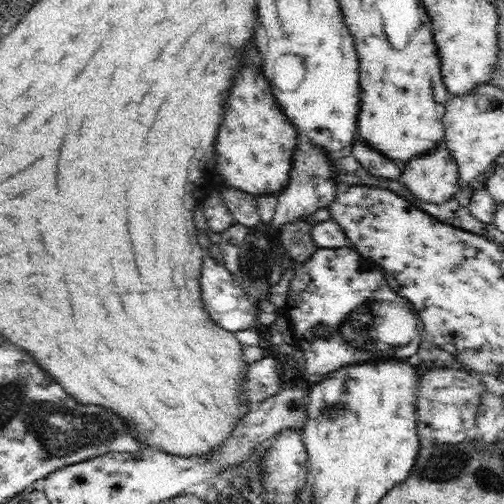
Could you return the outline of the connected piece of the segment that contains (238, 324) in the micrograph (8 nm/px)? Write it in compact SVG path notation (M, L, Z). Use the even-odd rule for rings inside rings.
M203 256L202 263L202 298L207 313L218 325L230 332L238 332L254 328L257 321L256 301L245 289L245 282L242 279L235 278L231 272L224 266L223 261L218 261L212 257Z

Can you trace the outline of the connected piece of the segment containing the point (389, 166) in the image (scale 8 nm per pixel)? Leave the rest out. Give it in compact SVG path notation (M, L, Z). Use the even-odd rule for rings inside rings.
M356 138L352 149L354 157L374 177L398 179L401 175L402 165L388 160L381 152L368 147L362 139Z

